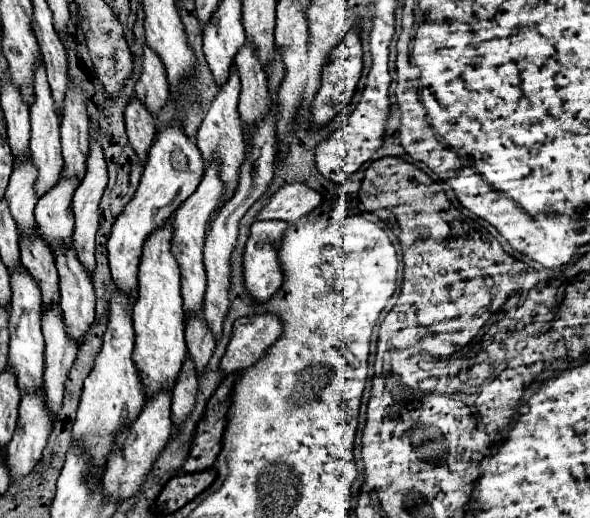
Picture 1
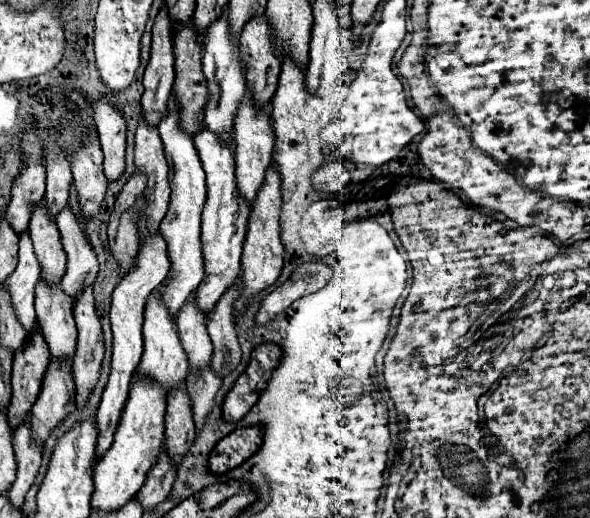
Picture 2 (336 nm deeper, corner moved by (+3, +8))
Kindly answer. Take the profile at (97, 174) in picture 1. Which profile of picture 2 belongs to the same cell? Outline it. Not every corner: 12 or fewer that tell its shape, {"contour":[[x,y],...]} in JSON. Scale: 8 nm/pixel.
{"contour":[[92,287],[74,305],[78,343],[72,359],[76,407],[98,383],[104,357]]}

